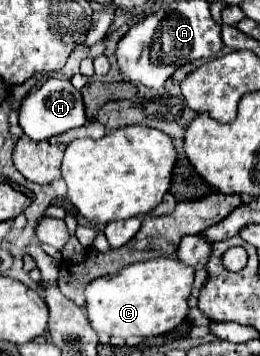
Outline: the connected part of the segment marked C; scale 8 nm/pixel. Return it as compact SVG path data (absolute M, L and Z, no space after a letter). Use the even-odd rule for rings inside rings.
M158 257L142 263L132 263L116 275L106 275L90 281L84 289L86 317L92 329L108 337L152 337L172 331L186 319L188 295L194 283L194 269L176 257Z

